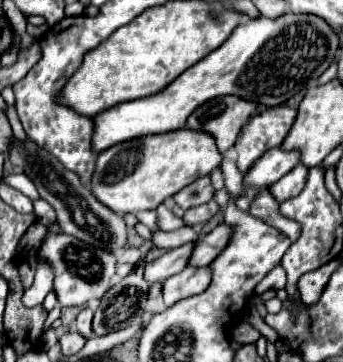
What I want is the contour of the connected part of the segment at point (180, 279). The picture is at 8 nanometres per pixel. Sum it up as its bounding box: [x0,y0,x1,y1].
[162,265,212,307]

